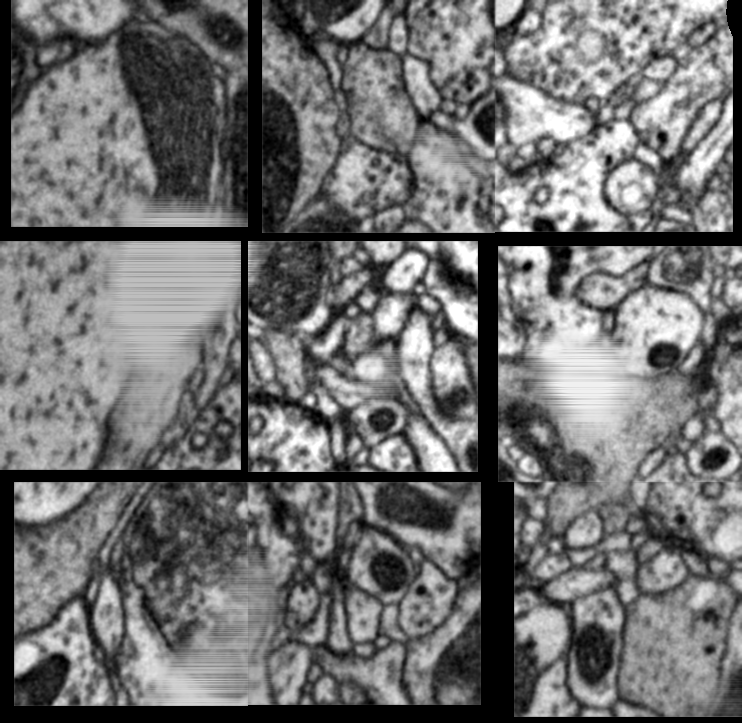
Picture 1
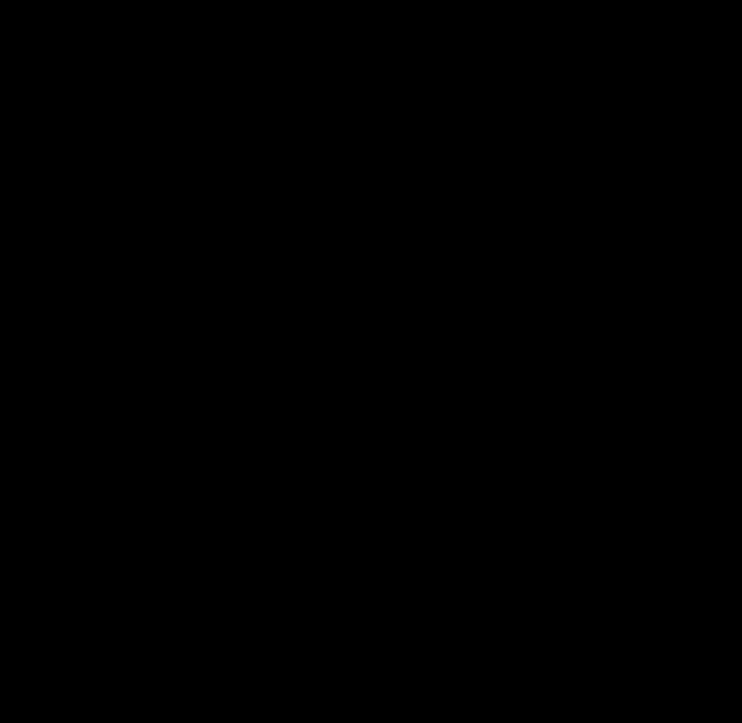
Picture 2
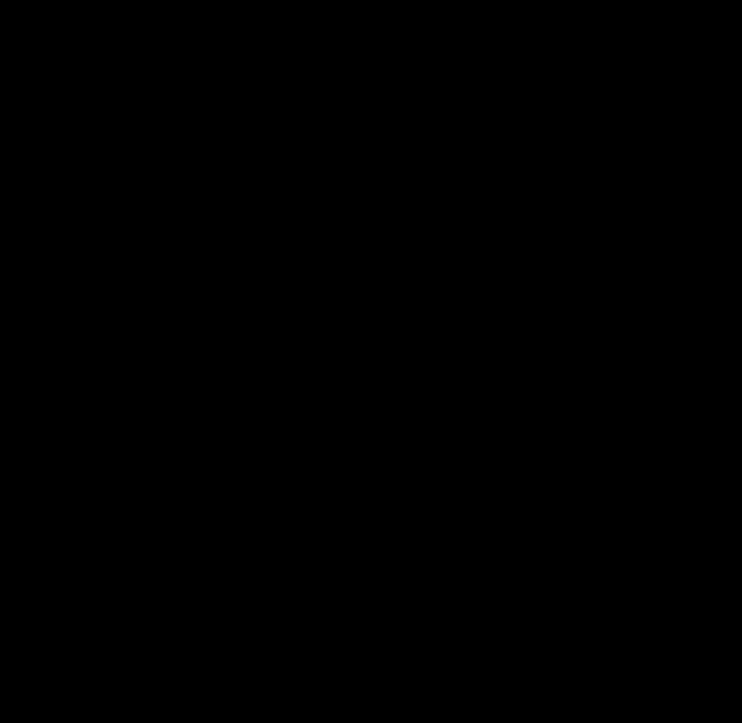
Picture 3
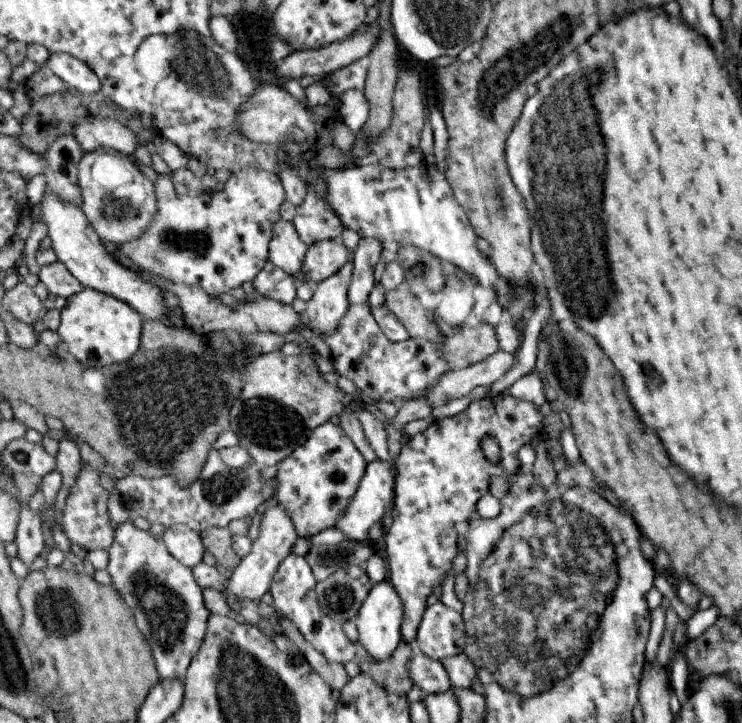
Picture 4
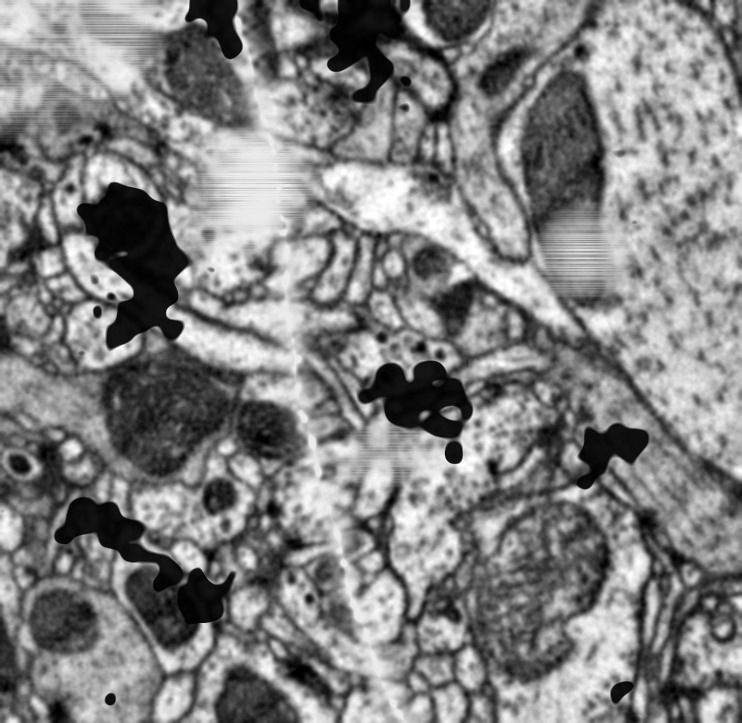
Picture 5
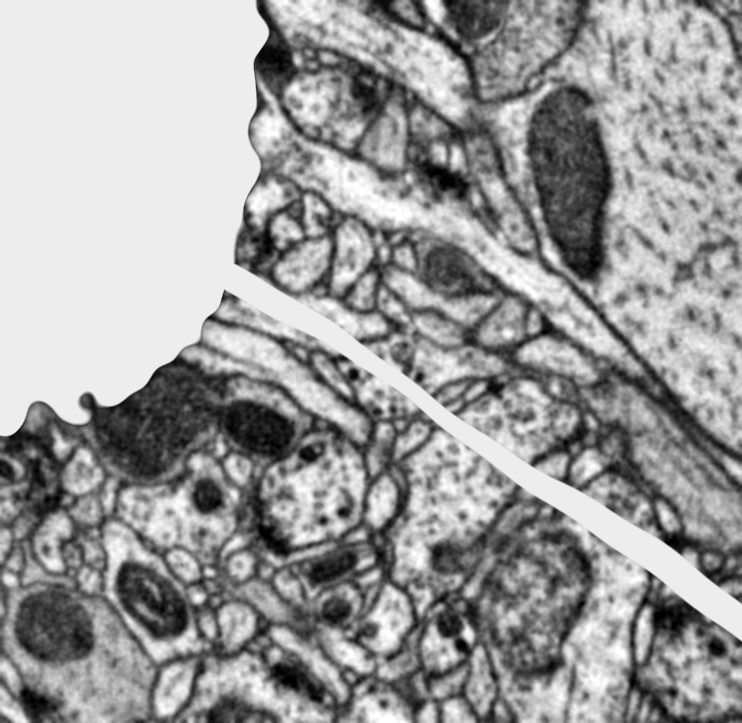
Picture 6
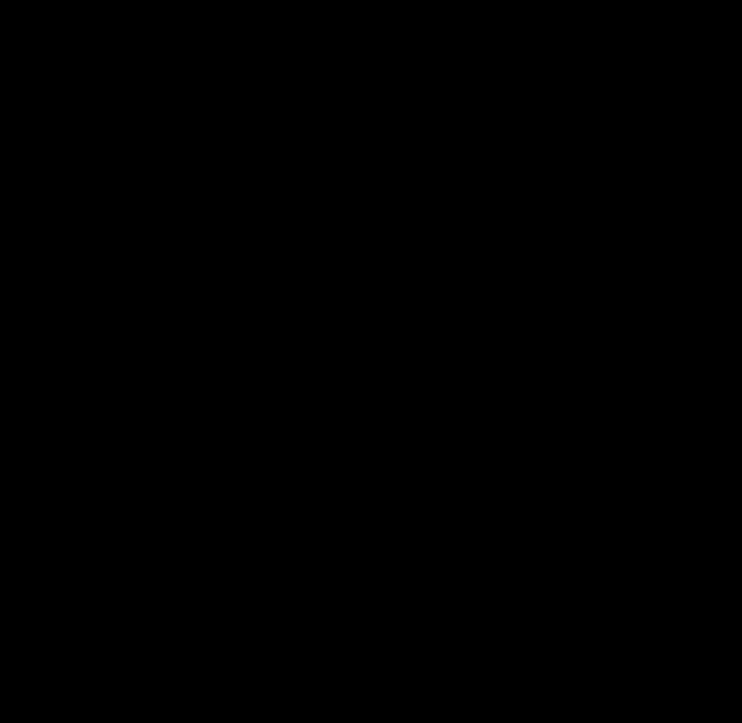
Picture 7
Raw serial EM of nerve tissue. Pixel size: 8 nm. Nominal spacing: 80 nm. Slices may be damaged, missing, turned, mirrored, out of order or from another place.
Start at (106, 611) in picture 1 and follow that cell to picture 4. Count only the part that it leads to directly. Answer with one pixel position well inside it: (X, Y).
(658, 722)

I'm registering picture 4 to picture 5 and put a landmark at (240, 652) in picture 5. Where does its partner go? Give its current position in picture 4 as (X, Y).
(238, 643)

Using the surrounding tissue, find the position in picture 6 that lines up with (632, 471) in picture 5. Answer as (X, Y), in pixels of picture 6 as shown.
(644, 465)

